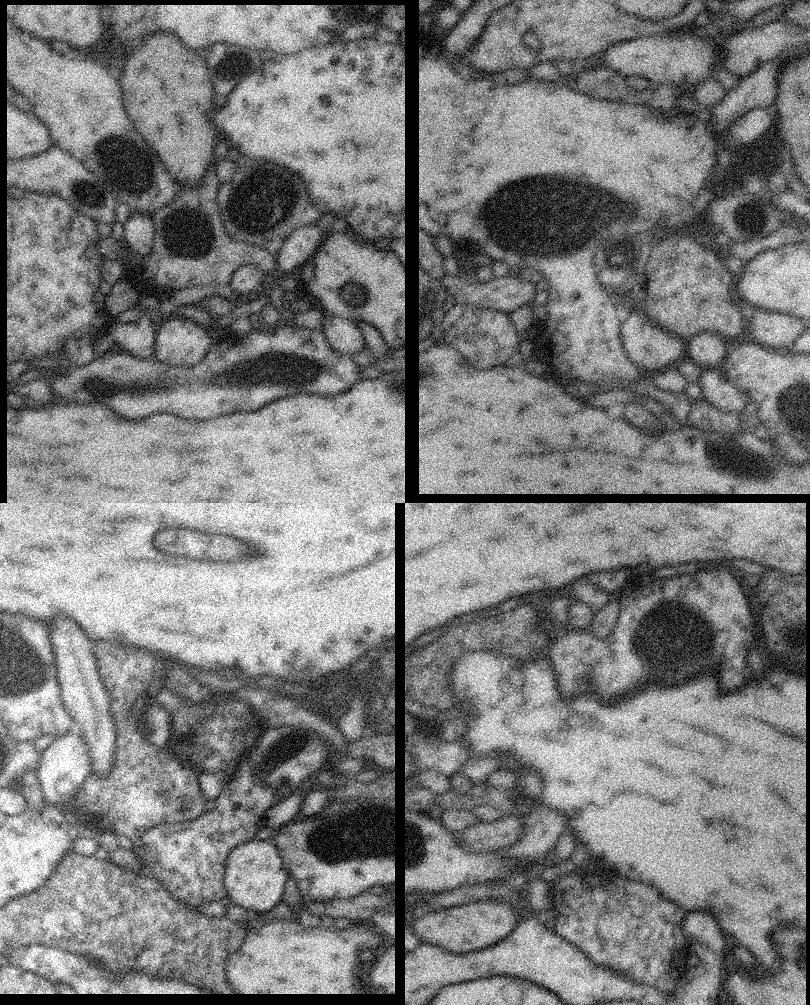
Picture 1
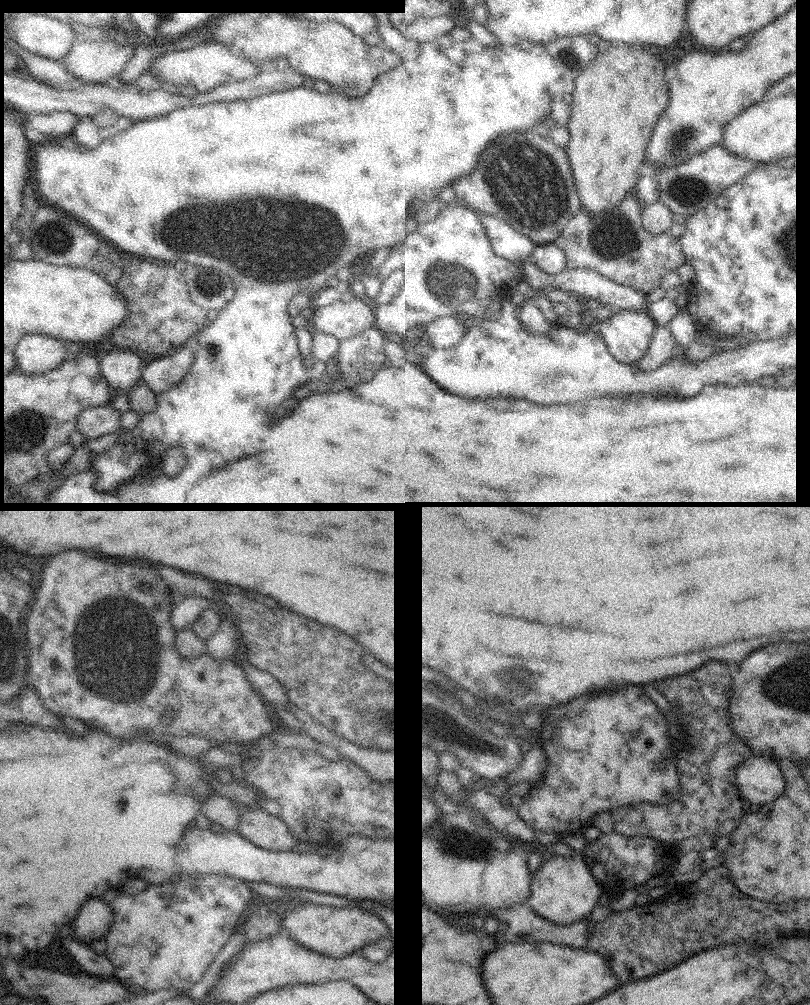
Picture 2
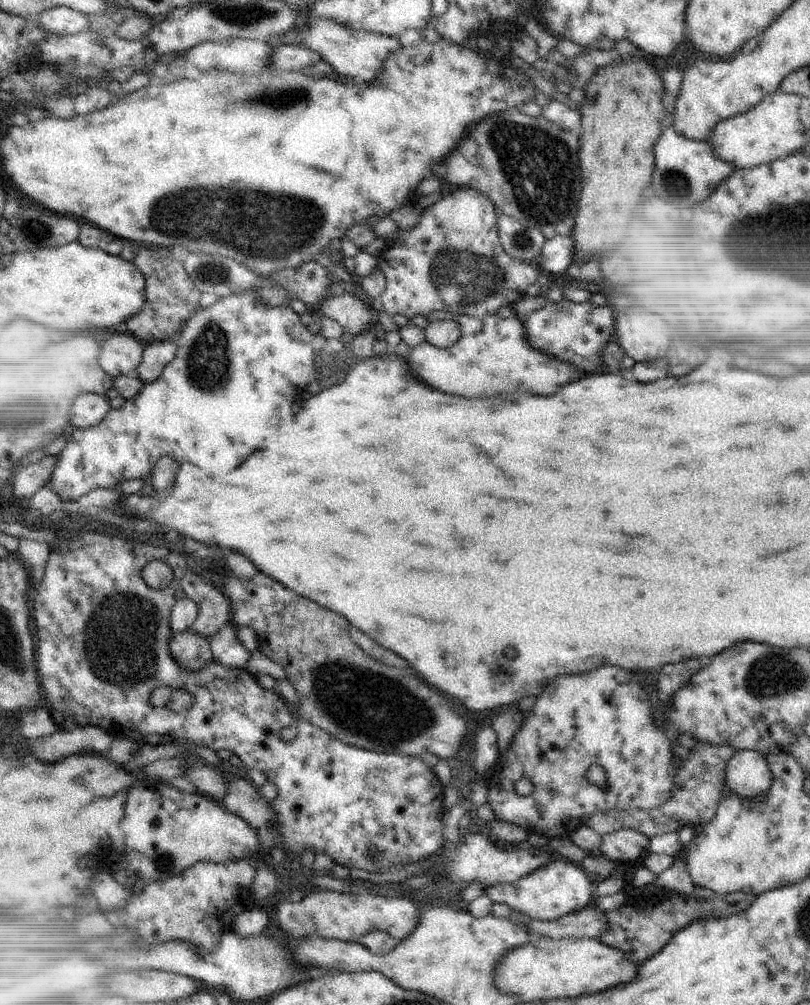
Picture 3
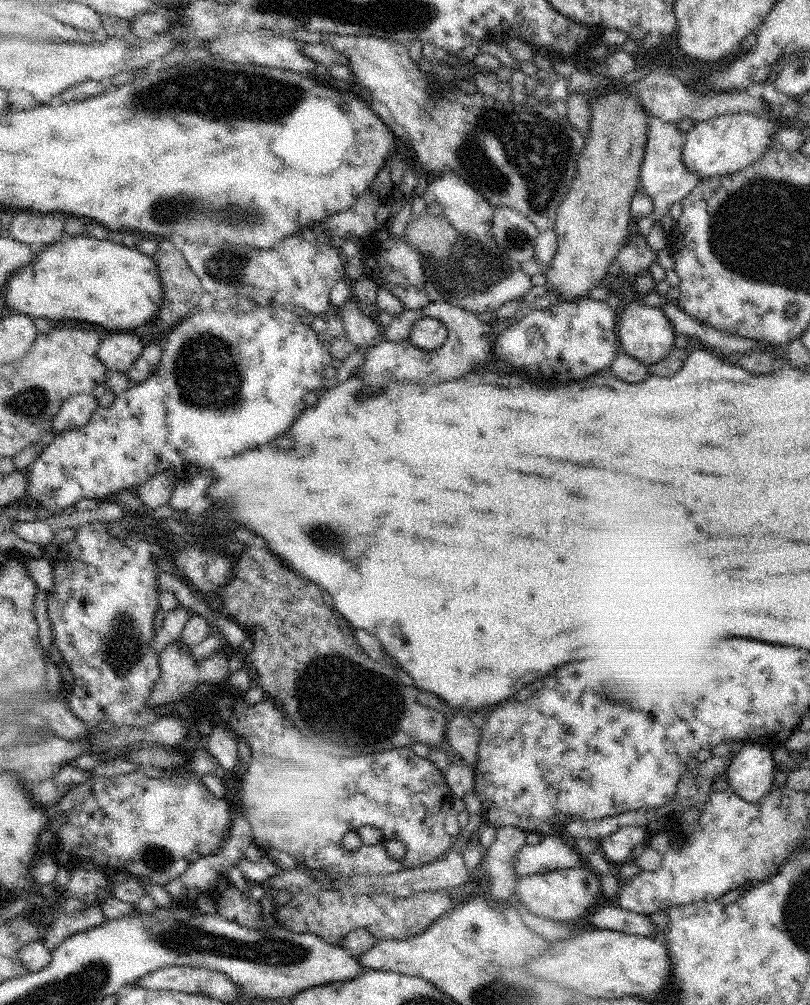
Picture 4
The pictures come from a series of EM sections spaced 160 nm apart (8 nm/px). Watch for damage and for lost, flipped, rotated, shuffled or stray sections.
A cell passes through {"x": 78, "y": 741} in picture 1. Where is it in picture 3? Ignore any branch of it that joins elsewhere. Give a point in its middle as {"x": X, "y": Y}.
{"x": 748, "y": 774}

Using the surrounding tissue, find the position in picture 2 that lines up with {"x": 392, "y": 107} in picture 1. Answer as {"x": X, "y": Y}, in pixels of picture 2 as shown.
{"x": 409, "y": 102}

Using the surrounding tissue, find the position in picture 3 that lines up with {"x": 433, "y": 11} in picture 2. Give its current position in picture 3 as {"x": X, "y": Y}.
{"x": 448, "y": 12}

